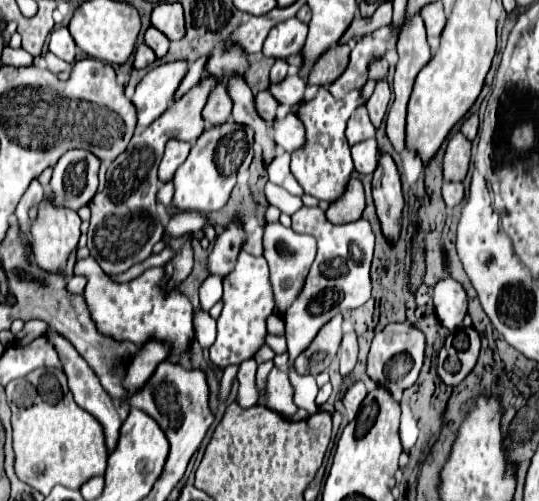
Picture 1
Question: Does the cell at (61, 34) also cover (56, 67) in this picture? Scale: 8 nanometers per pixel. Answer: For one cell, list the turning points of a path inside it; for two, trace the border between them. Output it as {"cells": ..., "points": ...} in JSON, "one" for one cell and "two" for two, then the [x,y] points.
{"cells":"two","points":[[46,50],[55,54],[55,56],[58,56],[59,58],[61,58],[61,60],[65,60],[65,62],[68,62],[72,67]]}

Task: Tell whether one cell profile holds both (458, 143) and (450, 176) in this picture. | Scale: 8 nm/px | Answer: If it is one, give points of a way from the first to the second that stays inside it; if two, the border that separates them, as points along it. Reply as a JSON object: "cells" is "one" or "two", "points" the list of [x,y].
{"cells":"one","points":[[450,159]]}

